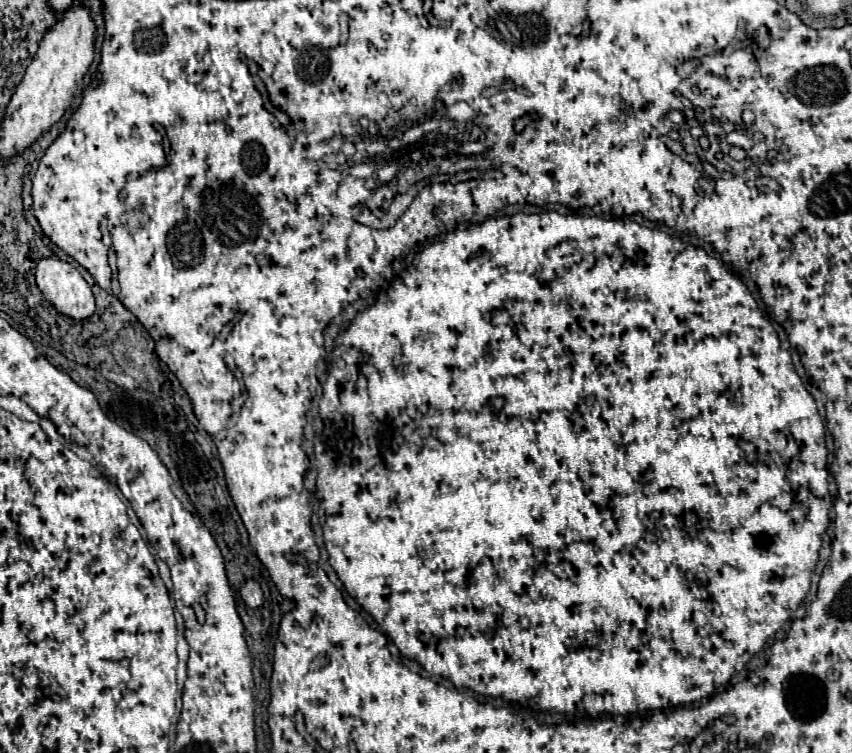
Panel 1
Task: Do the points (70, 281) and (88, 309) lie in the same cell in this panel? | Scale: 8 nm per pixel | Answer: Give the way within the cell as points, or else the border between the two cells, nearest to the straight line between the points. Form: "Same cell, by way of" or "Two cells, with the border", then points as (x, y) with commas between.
Same cell, by way of (89, 300)

